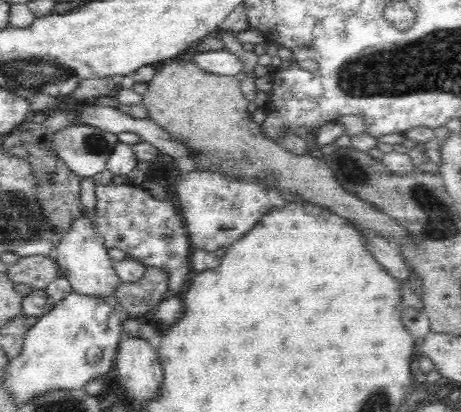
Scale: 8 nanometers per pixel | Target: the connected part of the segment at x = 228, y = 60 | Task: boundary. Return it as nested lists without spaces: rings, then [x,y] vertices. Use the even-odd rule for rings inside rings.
[[[218,51],[197,52],[188,55],[203,71],[221,76],[232,76],[243,70],[243,62],[233,52]]]

